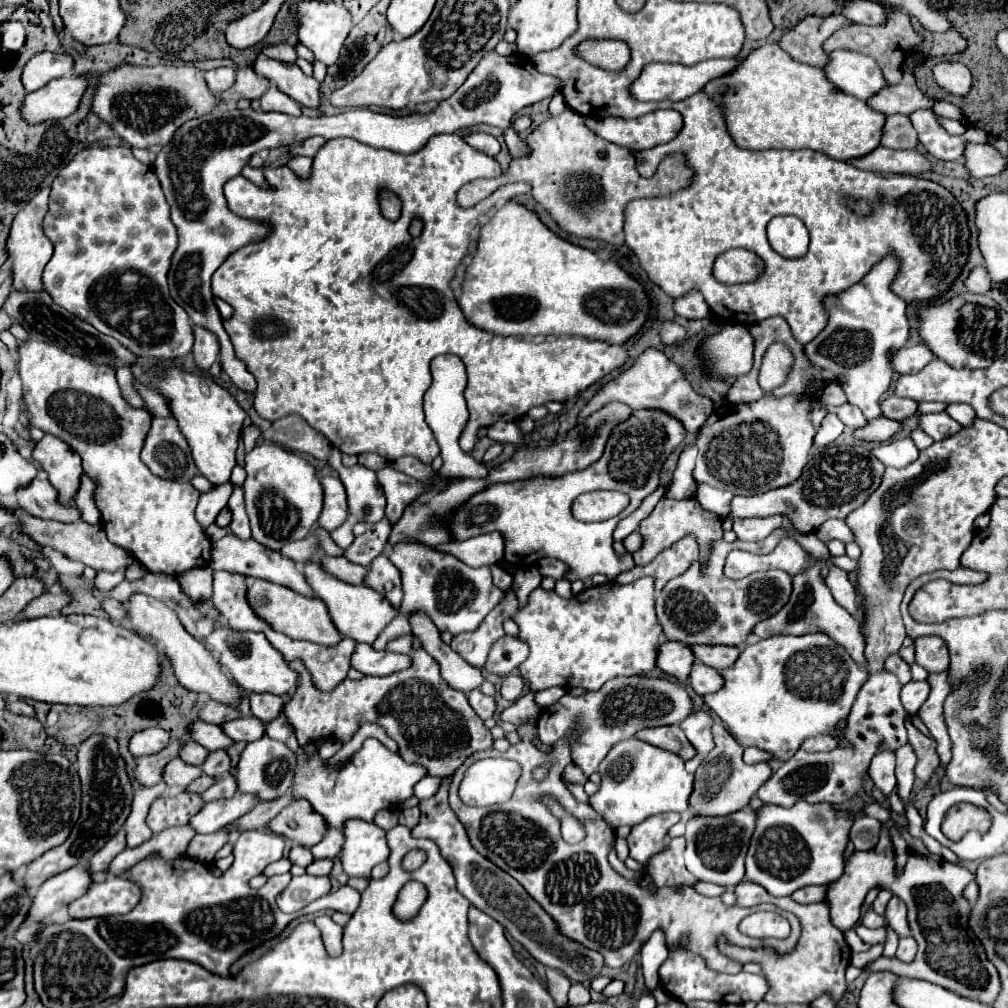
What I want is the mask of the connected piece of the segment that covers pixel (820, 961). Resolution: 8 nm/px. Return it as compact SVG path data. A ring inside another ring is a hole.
M742 881L740 885L736 885L734 893L736 893L736 905L740 905L740 907L754 907L754 905L760 905L762 901L772 901L780 909L794 913L802 923L802 935L800 935L794 951L788 951L788 955L780 955L780 951L772 949L772 947L756 947L756 949L738 947L738 945L728 943L724 937L720 937L716 943L718 951L724 957L728 957L736 963L758 963L762 967L762 973L766 975L766 981L770 985L764 1001L766 1003L808 1005L814 999L818 999L820 995L830 995L838 1003L846 993L844 971L850 963L850 947L848 947L848 943L844 943L844 933L830 923L828 905L824 901L800 905L790 897L774 897L774 895L768 895L768 891L764 887L750 883L750 881Z

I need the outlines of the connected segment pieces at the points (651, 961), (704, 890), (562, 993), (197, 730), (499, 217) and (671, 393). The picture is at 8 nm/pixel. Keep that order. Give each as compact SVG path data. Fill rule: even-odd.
M660 929L650 937L650 941L642 947L642 971L646 979L646 987L652 989L652 981L658 981L658 969L668 959L668 949L664 934Z
M696 883L694 885L694 889L698 891L698 893L702 893L702 895L708 895L708 897L718 897L718 895L722 895L726 889L724 887L720 887L720 885L712 885L712 883Z
M546 969L546 989L552 995L552 999L556 1001L558 1007L566 1007L568 1005L568 989L570 989L570 979L562 975L562 971L556 969Z
M196 721L196 723L188 723L192 727L192 739L196 743L200 743L202 747L206 747L208 751L216 751L216 749L226 749L230 747L234 741L230 737L224 735L224 731L218 725L212 723L204 723L204 721Z
M510 201L482 225L458 305L472 325L498 335L576 335L616 345L626 343L640 331L650 309L642 285L616 261L602 261L590 249L560 239L532 211Z
M650 347L646 351L642 351L638 355L638 359L632 363L630 369L622 371L618 377L614 377L612 381L604 383L602 389L598 389L594 393L594 397L586 403L586 407L580 411L578 415L578 425L582 425L586 421L588 415L600 411L600 407L604 407L606 403L612 401L620 401L632 409L642 409L642 407L654 407L654 409L662 409L668 411L670 415L674 415L676 419L680 419L688 431L688 435L696 433L702 423L710 417L710 413L714 411L714 405L710 399L698 395L690 383L684 379L682 371L656 347Z

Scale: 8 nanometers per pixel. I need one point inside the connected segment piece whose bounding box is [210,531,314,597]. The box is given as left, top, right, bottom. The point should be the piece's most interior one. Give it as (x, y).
(245, 556)

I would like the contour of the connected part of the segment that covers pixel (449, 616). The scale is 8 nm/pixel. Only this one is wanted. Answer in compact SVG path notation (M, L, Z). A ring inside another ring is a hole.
M398 543L388 551L388 559L402 573L404 599L400 613L408 615L414 611L424 611L440 631L450 631L452 635L476 629L504 595L492 585L490 567L472 569L460 559L426 545Z

